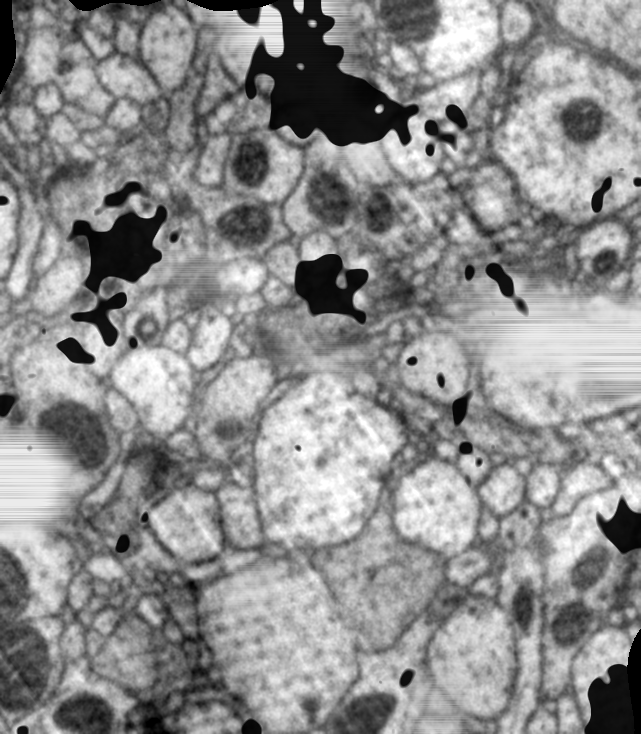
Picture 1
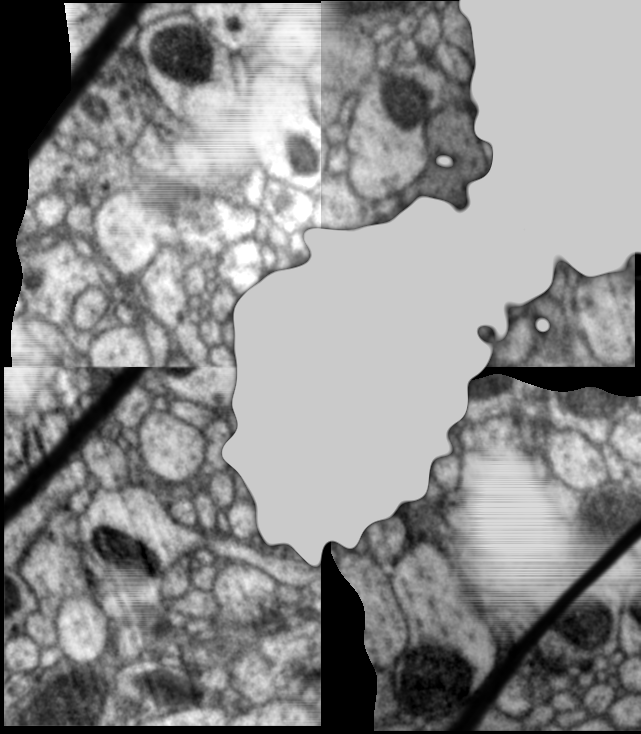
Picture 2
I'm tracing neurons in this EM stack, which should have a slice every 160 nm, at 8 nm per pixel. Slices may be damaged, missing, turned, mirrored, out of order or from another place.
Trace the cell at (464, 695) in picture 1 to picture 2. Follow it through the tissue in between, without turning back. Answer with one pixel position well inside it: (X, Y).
(622, 307)

